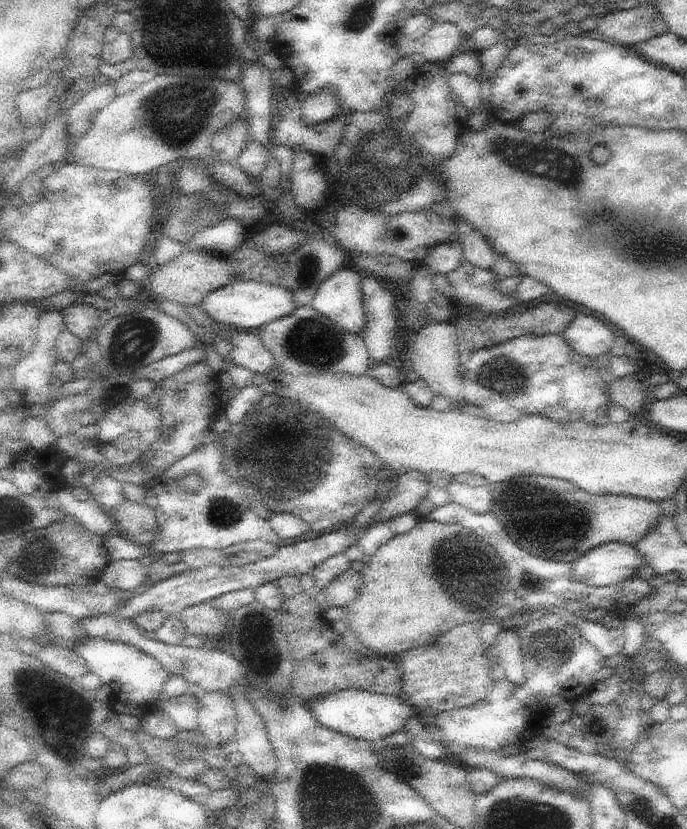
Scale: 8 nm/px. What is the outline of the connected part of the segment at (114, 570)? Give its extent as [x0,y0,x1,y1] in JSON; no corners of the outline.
[101,559,149,590]

